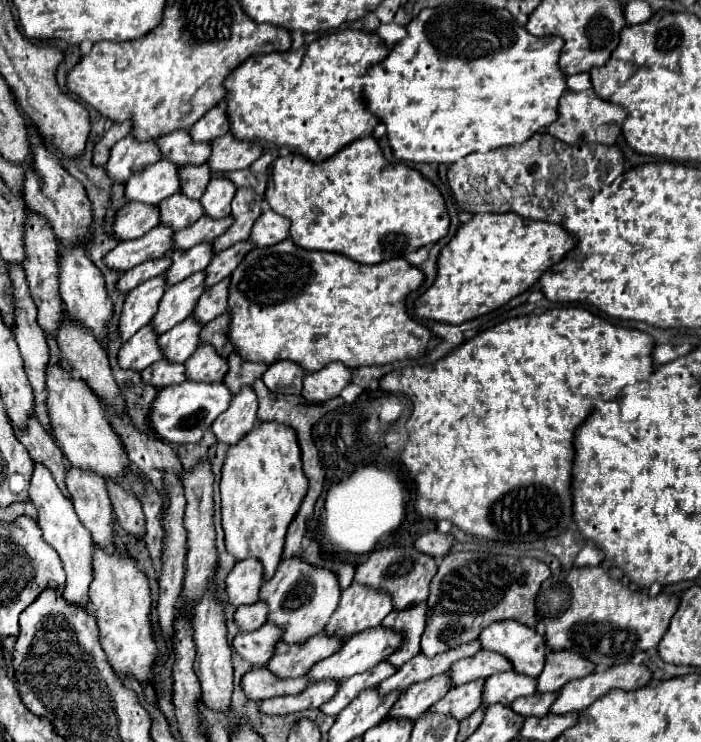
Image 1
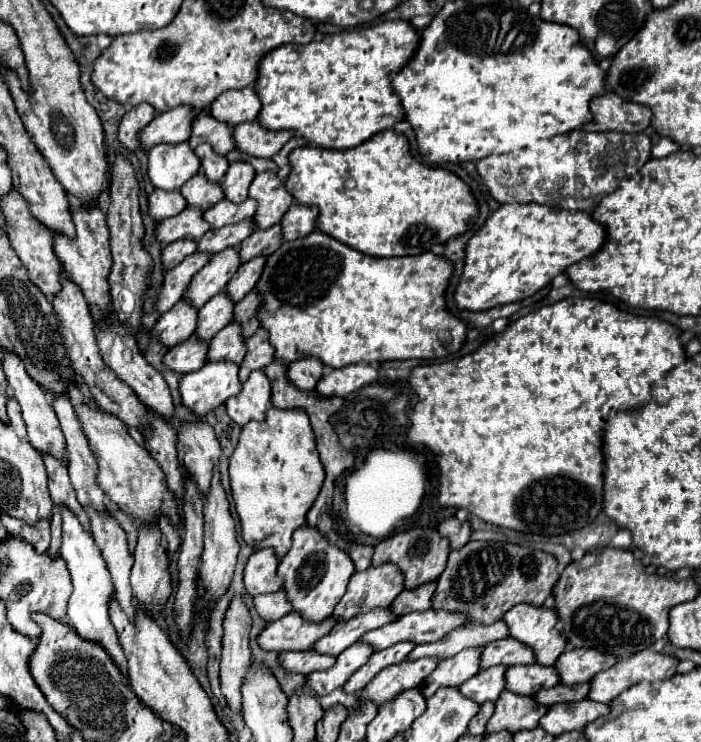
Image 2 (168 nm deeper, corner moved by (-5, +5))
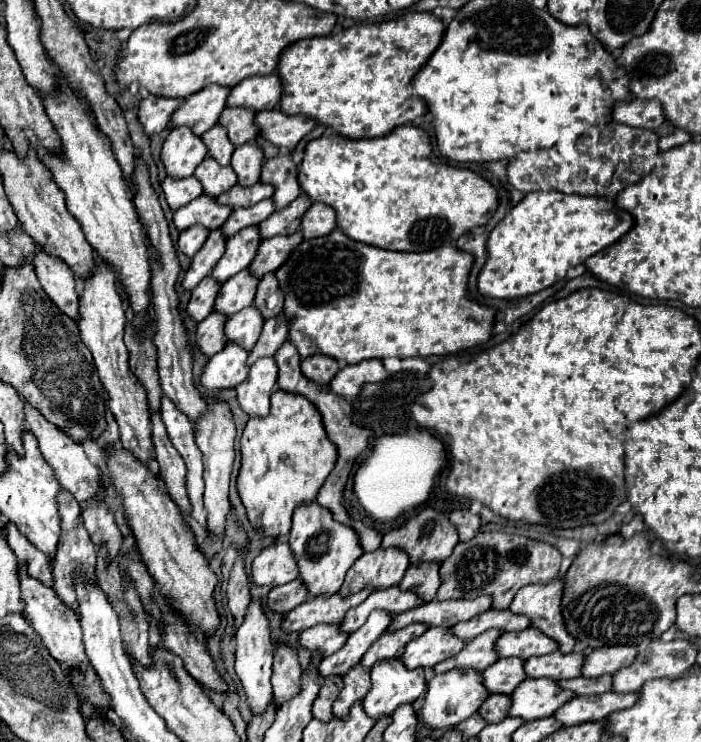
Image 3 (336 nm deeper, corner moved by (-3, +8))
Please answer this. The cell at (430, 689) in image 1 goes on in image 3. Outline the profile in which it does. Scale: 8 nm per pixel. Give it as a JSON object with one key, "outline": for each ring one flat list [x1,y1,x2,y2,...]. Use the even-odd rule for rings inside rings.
{"outline":[[491,629,491,631,485,631,483,635,471,639,471,643,467,641,465,647,457,655,453,655,451,659,439,663,433,671,443,673,443,671,455,669,455,667,485,671,489,665,493,665,499,659,495,643,501,637,501,633,503,633,501,629]]}

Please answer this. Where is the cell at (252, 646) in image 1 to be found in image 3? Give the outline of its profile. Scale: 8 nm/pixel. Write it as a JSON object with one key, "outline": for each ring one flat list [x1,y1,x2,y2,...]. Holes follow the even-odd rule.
{"outline":[[367,587,355,595,349,595,349,597,341,597,339,593,333,593,333,595,321,595,321,597,309,599,307,603,297,605,291,613,285,615,283,629,287,633,293,633,293,631,309,629,319,623,339,623,345,617,345,613,351,607,365,601,369,597,369,593,373,593,371,587]]}

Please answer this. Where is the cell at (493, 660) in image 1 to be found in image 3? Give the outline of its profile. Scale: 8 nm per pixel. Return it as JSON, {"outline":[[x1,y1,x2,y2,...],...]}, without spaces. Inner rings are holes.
{"outline":[[533,627,519,631,519,633,503,633,497,643,499,657,529,659,533,655,553,653,557,649,559,649,559,643,555,643,551,637,547,637,545,633,541,633,539,629,533,629],[539,649,543,649,543,651,539,651]]}

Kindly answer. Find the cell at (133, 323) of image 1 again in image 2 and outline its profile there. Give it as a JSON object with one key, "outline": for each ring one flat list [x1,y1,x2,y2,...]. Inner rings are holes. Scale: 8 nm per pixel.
{"outline":[[195,252,195,254,187,256,179,266,167,270,165,276,163,276,161,292,155,300,155,310,159,314,163,314,165,310,171,310,181,300,183,290,189,284,189,278,193,278,193,274,199,272,207,262,209,262,207,254,197,254]]}

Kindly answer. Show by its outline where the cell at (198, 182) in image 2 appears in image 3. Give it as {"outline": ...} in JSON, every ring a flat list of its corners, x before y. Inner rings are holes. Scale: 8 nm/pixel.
{"outline":[[205,157,203,163,197,167,195,171,195,177,201,179,201,185,203,185,203,191,205,195,221,195,223,191,229,191,235,183,237,183,237,175,233,171,231,165,227,167,221,167,219,163,215,163,213,157]]}

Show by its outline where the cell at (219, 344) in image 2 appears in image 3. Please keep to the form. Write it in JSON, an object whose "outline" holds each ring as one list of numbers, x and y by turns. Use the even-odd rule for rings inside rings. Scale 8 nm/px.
{"outline":[[245,307,243,311,235,313,233,317,229,317,227,325,225,325,225,335,229,341,239,343,241,347,245,347,247,351,251,351,253,343,257,343,261,329,263,329,263,317,259,313,257,307]]}

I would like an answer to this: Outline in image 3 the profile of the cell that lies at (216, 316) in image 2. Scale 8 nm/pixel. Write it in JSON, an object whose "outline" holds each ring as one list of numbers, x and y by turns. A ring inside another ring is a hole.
{"outline":[[249,267,233,275,229,281,221,285,221,291,215,299,215,311,223,311,227,317,231,317,243,307,249,307,257,295,259,281,261,279,253,275]]}

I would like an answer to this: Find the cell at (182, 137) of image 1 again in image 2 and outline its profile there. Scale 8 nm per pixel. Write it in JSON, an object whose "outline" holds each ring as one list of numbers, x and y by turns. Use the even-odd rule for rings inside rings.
{"outline":[[199,114,191,124,189,146,197,148,199,144,209,144,217,154,225,156,227,152,233,150,233,138,229,138,231,132,233,132,231,126,217,122,209,114]]}

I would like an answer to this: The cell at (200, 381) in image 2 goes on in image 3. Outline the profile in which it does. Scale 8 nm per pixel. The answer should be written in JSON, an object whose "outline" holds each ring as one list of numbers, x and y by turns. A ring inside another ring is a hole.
{"outline":[[227,343,227,347,213,355,203,371,201,383,207,391,217,391,221,387,237,387,247,379,249,375,249,365,247,365,249,353,237,345,237,343]]}

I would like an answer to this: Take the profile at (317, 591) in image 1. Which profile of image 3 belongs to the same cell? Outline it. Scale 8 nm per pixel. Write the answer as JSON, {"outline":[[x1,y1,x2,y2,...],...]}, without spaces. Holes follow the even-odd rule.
{"outline":[[317,501,301,503,295,509,293,527,289,531,289,547,297,559,299,577,313,597,323,593,337,593,339,587,343,585,347,569,363,553,357,533,351,527,333,521,331,511,321,507]]}

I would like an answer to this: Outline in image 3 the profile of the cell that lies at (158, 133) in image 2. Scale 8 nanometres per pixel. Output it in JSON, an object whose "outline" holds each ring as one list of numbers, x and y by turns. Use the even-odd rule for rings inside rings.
{"outline":[[223,85,205,87,203,91,187,97,187,101,183,103,185,107,179,107,179,111,171,117,171,123,175,127,187,125,197,135,203,135,219,121,219,115,225,109,229,91,231,87,223,87]]}

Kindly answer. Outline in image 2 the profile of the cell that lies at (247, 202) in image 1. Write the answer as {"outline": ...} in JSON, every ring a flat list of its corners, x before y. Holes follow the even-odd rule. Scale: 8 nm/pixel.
{"outline":[[261,172,255,176,249,186,249,198,257,200,259,204,253,216,257,230,265,230,277,224,281,220,281,214,285,214,285,208,289,208,293,202,283,186,283,180,279,180,273,172]]}

